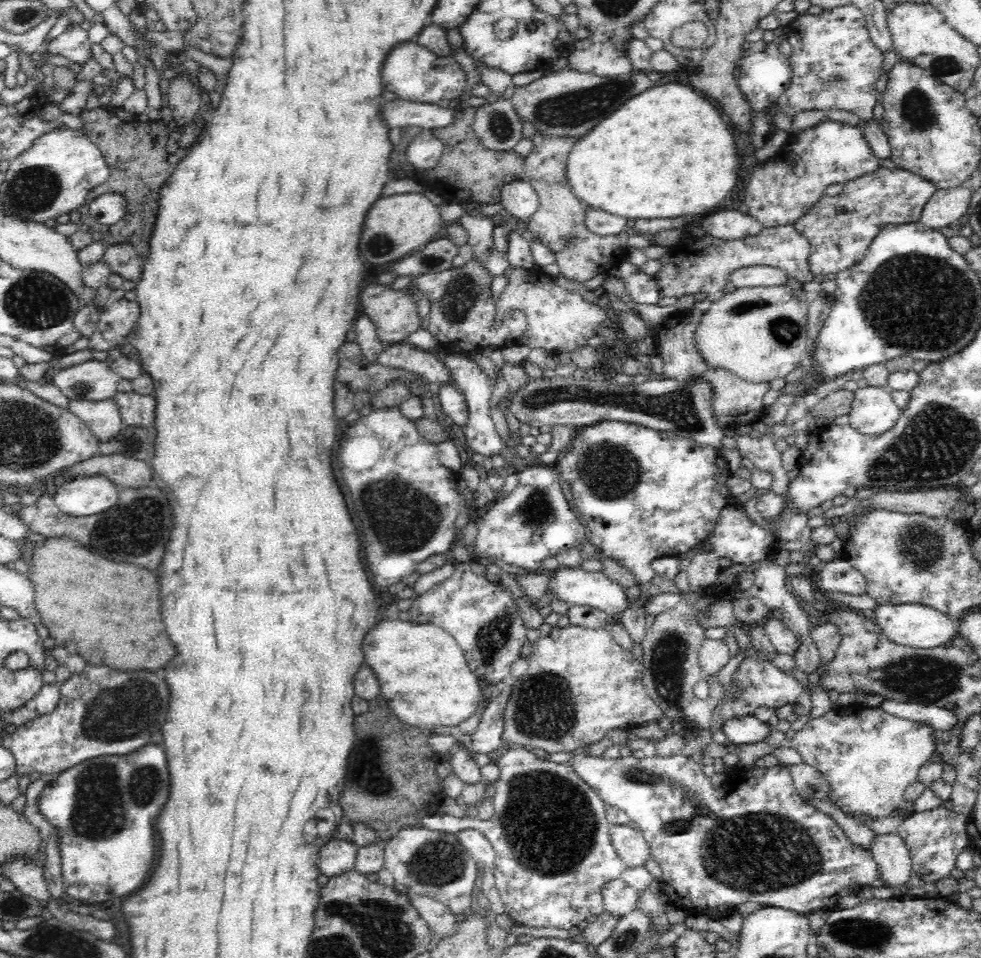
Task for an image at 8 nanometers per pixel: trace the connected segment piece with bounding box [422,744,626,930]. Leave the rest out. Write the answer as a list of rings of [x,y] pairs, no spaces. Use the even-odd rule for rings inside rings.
[[[502,746],[502,754],[498,758],[498,766],[502,770],[498,782],[496,782],[496,794],[494,794],[494,806],[496,814],[492,820],[478,820],[478,818],[458,818],[458,816],[446,816],[446,814],[428,814],[422,818],[424,828],[428,830],[442,830],[448,834],[458,834],[460,830],[478,830],[482,832],[488,842],[496,850],[496,864],[494,864],[494,876],[496,886],[502,896],[502,904],[516,926],[552,926],[552,928],[564,928],[570,930],[578,926],[588,916],[600,916],[606,912],[604,908],[604,894],[602,886],[606,882],[612,882],[614,878],[622,876],[622,870],[626,864],[618,856],[612,836],[610,836],[610,822],[606,816],[606,804],[598,796],[598,792],[588,786],[570,764],[554,764],[542,758],[536,758],[536,754],[530,752],[530,748]]]

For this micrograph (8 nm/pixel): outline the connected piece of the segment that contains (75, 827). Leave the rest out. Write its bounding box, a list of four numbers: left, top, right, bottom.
[40,744,170,906]

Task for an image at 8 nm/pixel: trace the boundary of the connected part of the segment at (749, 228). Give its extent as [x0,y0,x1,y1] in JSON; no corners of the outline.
[700,210,766,240]

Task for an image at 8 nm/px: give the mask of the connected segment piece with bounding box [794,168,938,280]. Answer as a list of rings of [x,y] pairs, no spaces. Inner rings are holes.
[[[878,168],[850,182],[844,182],[844,192],[840,196],[822,196],[810,210],[806,210],[794,228],[810,242],[810,272],[816,280],[826,274],[842,274],[852,266],[858,266],[868,254],[870,244],[886,226],[906,226],[920,222],[920,214],[930,198],[936,194],[936,186],[922,180],[910,170],[888,170]]]

